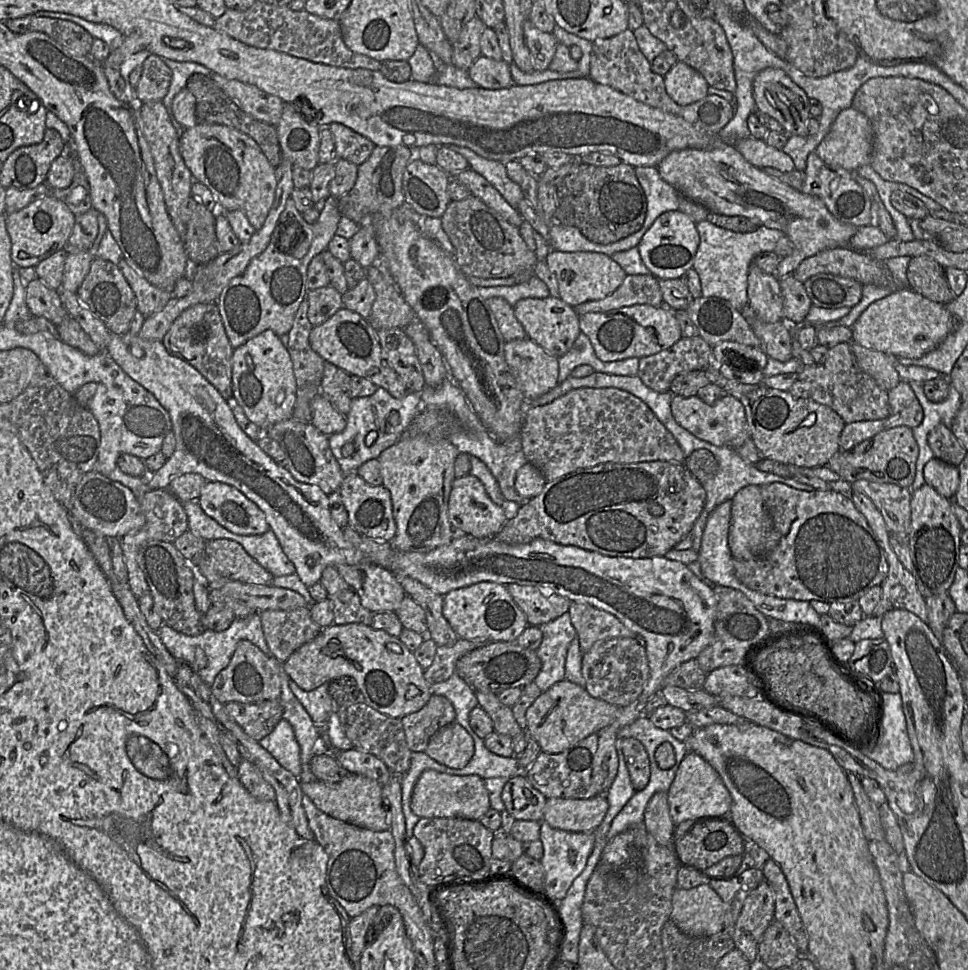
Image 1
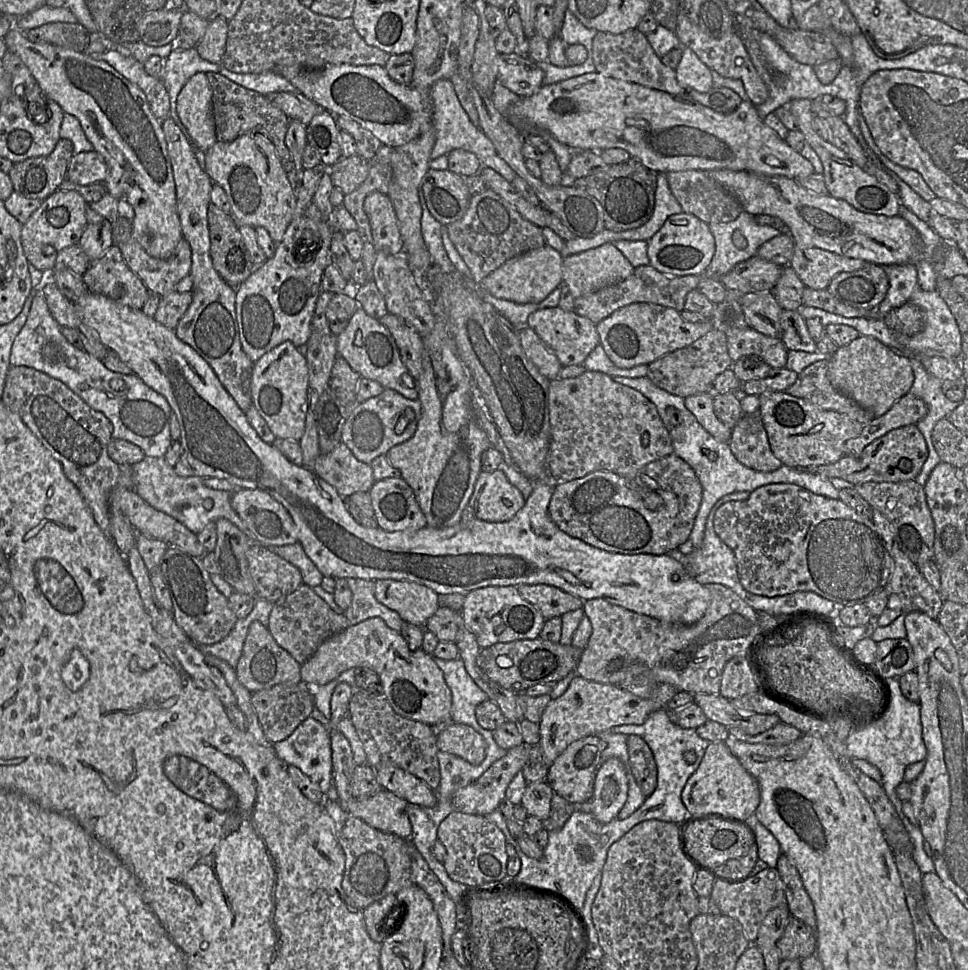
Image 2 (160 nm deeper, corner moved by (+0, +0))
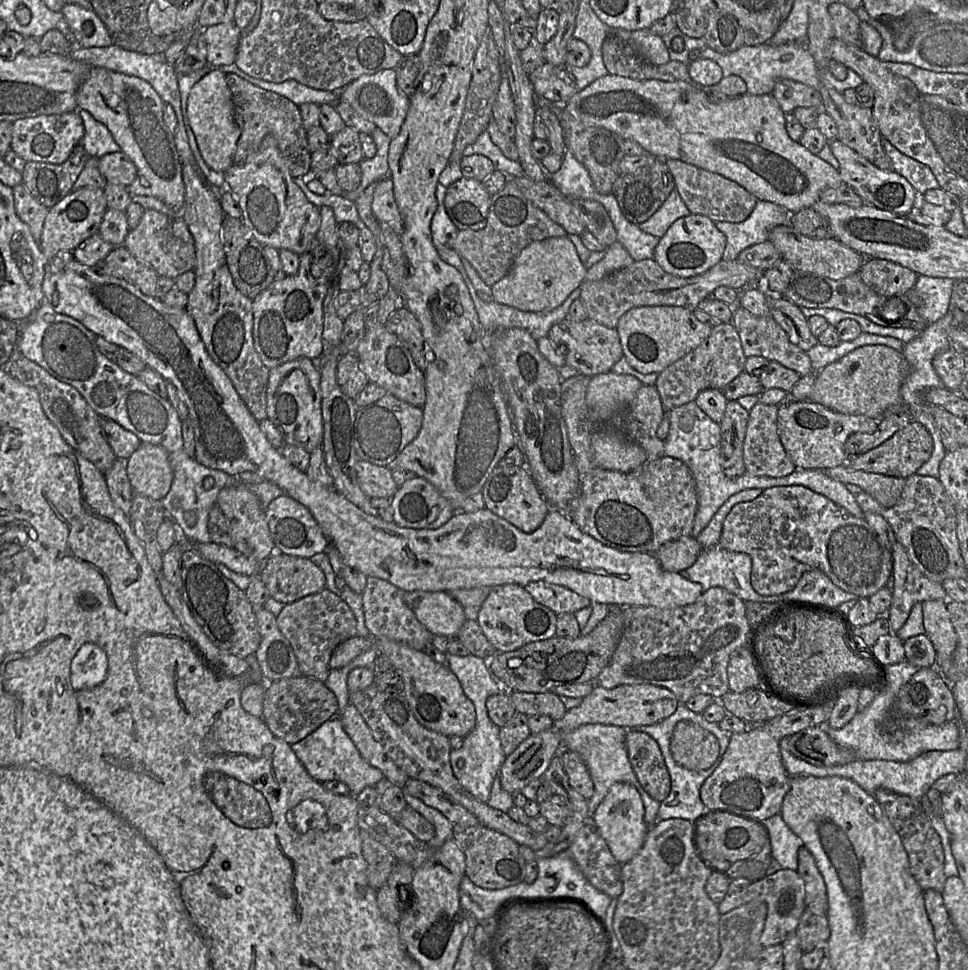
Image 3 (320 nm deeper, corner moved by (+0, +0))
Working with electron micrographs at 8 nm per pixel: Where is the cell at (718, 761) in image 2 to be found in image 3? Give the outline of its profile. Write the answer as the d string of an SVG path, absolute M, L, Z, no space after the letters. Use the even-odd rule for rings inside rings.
M749 726L746 731L731 735L720 764L706 778L700 788L700 798L707 809L727 808L765 820L780 813L783 798L790 789L790 778L782 763L780 740L774 738L760 727Z

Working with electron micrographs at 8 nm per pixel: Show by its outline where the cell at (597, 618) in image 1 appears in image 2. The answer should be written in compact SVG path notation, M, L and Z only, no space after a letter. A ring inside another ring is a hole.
M722 584L704 586L708 588L711 595L709 606L700 620L688 626L665 623L600 598L584 601L582 608L584 615L591 622L592 634L575 668L577 676L622 689L626 689L629 685L654 685L655 689L658 684L667 683L673 685L678 691L691 695L720 694L721 677L726 663L735 656L747 655L762 630L758 624L757 612L734 591Z

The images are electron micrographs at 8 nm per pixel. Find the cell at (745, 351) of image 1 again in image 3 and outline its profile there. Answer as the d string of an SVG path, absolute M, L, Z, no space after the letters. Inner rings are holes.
M738 306L734 310L731 323L739 334L742 349L747 358L751 356L764 357L770 362L777 362L782 366L797 372L801 377L814 372L807 351L794 345L789 340L786 332L771 315L758 317L751 314L743 307Z

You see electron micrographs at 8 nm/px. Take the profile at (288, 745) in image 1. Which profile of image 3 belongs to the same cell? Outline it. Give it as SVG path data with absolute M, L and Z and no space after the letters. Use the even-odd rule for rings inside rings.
M338 717L324 722L305 738L292 744L291 748L312 778L319 782L343 782L349 788L348 795L352 797L356 797L367 787L374 787L384 778L384 774L379 769L362 758Z

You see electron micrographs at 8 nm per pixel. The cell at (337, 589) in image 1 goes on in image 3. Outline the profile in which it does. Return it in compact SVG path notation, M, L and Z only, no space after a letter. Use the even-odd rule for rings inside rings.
M368 577L362 592L365 625L372 636L386 637L423 651L426 645L432 642L434 635L417 619L413 610L404 601L405 592L387 580Z

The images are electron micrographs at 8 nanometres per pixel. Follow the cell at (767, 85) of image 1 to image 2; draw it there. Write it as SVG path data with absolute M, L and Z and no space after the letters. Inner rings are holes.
M794 99L785 105L787 105L787 108L796 119L797 130L803 133L806 141L811 145L822 162L822 174L828 195L842 199L855 209L864 213L885 216L899 215L901 201L898 194L890 191L884 184L880 183L875 176L867 173L865 169L857 166L850 160L845 152L831 142L825 141L817 134L812 123L815 115L811 110L811 103L812 100L809 99Z

